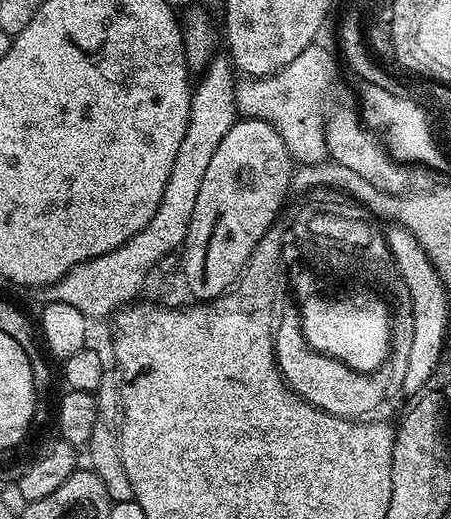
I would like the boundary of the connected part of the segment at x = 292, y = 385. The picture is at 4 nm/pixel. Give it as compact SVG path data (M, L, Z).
M286 305L277 310L274 323L274 354L278 369L287 389L296 396L302 397L312 407L324 411L328 415L349 417L351 419L366 419L386 401L386 388L390 381L382 371L361 373L348 367L340 359L330 358L314 350L305 341L301 330L301 315L299 306Z

